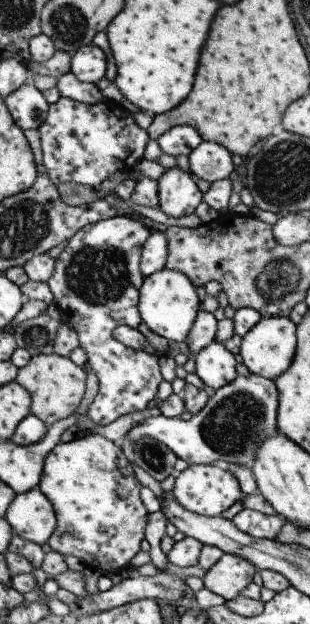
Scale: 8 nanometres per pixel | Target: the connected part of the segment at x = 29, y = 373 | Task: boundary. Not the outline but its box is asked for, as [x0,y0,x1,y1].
[16,353,88,429]

